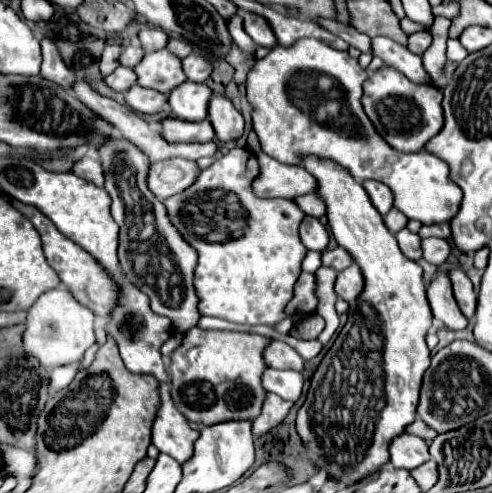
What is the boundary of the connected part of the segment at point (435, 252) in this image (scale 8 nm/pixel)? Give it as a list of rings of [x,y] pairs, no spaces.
[[[430,237],[430,239],[424,239],[422,241],[422,257],[432,263],[432,265],[442,265],[446,261],[446,257],[450,255],[450,245],[448,241],[444,239],[436,239],[436,237]]]

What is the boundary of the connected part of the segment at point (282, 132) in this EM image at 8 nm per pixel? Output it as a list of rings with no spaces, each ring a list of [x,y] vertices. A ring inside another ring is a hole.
[[[300,39],[290,47],[276,45],[268,57],[254,63],[246,81],[248,103],[252,105],[252,123],[262,151],[290,165],[300,165],[300,155],[316,155],[320,159],[336,161],[346,167],[356,181],[376,179],[386,183],[394,193],[394,207],[408,219],[416,219],[422,225],[450,221],[450,217],[458,213],[462,191],[448,177],[448,165],[424,151],[400,153],[378,135],[362,107],[362,83],[366,77],[368,75],[358,65],[358,59],[352,59],[346,51],[336,51],[318,39]]]

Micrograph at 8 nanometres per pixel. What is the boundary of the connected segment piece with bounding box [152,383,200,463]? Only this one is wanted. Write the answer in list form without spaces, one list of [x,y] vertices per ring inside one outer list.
[[[170,385],[158,387],[160,407],[152,425],[152,443],[160,453],[170,455],[178,463],[186,463],[190,453],[194,453],[194,441],[198,439],[198,429],[190,429],[184,415],[178,413],[170,399]]]

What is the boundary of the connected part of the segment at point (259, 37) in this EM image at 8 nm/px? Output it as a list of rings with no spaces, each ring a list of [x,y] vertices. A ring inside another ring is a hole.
[[[242,13],[244,19],[244,31],[252,37],[252,41],[260,47],[268,47],[272,49],[276,45],[276,37],[270,31],[270,25],[264,17],[254,15],[254,13]]]

